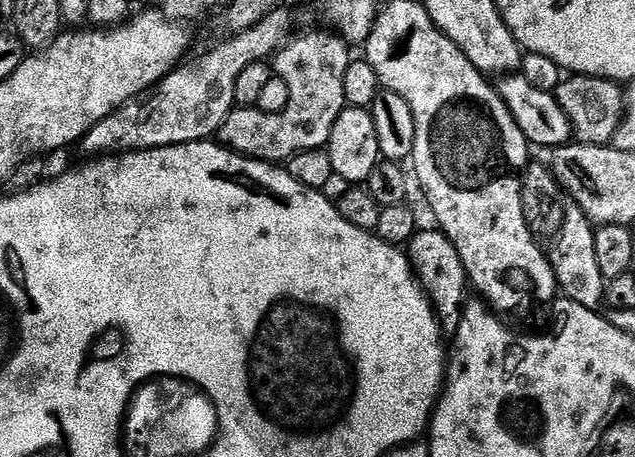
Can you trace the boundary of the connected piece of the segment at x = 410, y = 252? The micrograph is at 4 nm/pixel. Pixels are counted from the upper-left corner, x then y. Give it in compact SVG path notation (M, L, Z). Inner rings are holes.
M423 228L406 244L405 253L411 259L411 268L415 272L415 277L419 279L419 285L435 308L440 327L447 332L455 331L463 318L463 307L469 298L467 269L465 264L461 264L461 256L457 256L457 248L453 248L453 244L444 236L442 230Z

